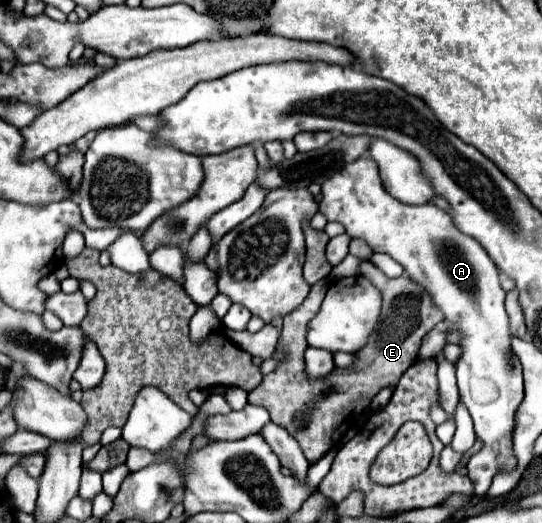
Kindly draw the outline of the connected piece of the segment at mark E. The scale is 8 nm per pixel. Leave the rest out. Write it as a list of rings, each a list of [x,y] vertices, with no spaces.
[[[364,261],[360,271],[382,291],[384,305],[376,329],[378,337],[370,337],[368,345],[358,351],[358,365],[354,365],[354,369],[334,369],[334,373],[322,381],[306,381],[306,375],[302,373],[304,352],[308,347],[307,324],[318,313],[328,288],[326,279],[323,279],[311,286],[308,297],[298,309],[284,317],[284,329],[278,341],[278,347],[286,351],[284,363],[280,363],[276,371],[268,373],[262,383],[248,393],[248,403],[268,409],[272,423],[284,427],[300,443],[300,449],[310,463],[316,463],[334,443],[342,439],[350,425],[350,417],[356,413],[356,401],[364,401],[366,409],[380,389],[398,385],[402,373],[418,361],[422,337],[444,319],[444,313],[432,303],[428,291],[408,275],[390,279],[372,261]]]

